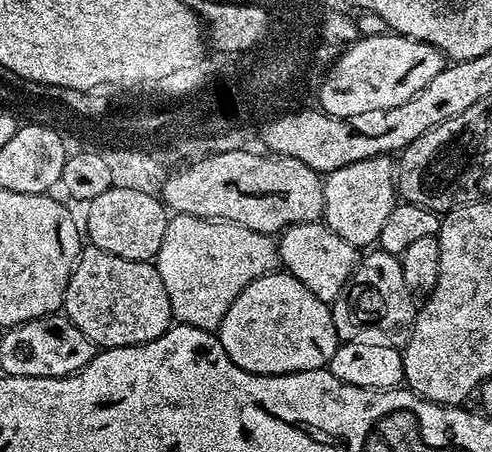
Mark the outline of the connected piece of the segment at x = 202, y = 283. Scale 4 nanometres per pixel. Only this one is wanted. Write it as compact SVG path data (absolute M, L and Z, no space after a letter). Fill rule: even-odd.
M188 214L168 217L165 240L161 240L157 255L174 321L212 332L218 331L225 312L229 312L239 293L262 274L272 273L278 262L279 251L272 235Z

